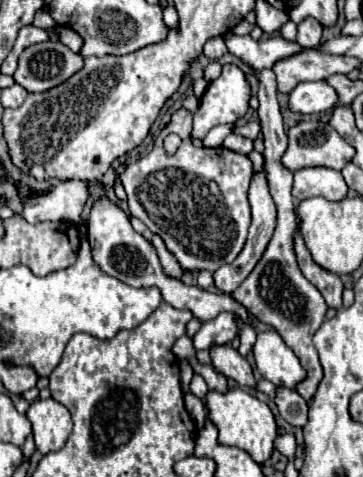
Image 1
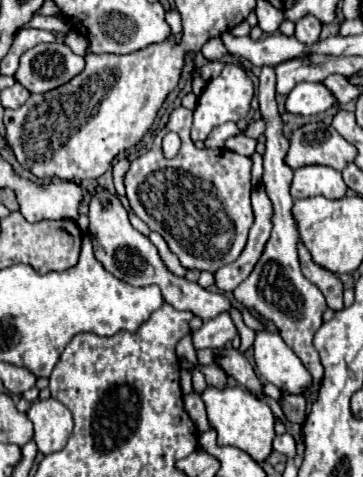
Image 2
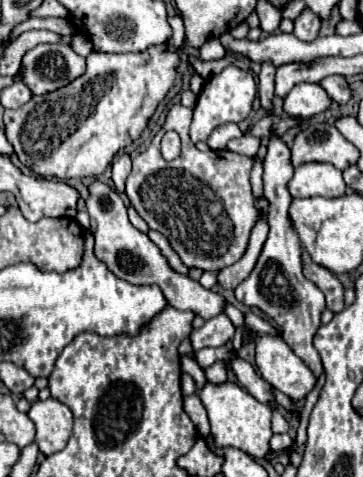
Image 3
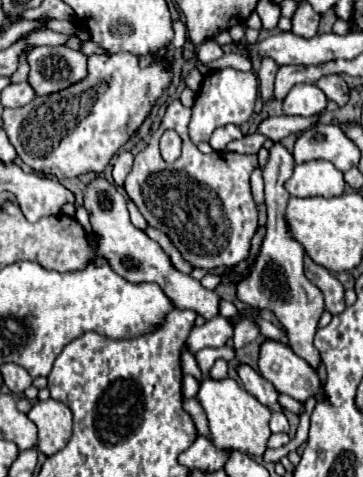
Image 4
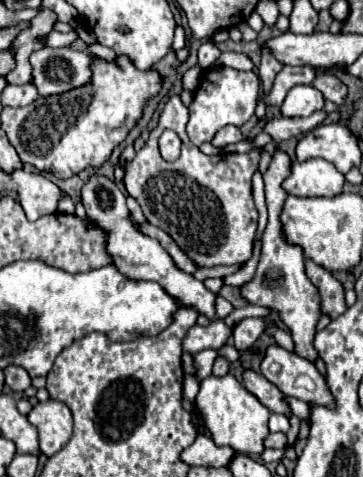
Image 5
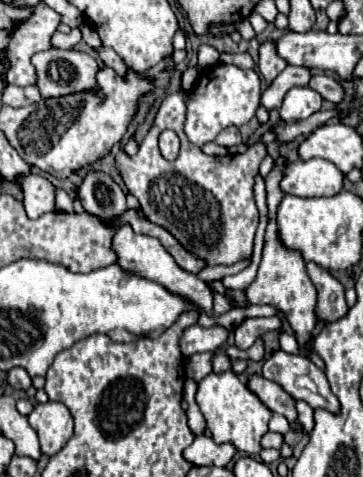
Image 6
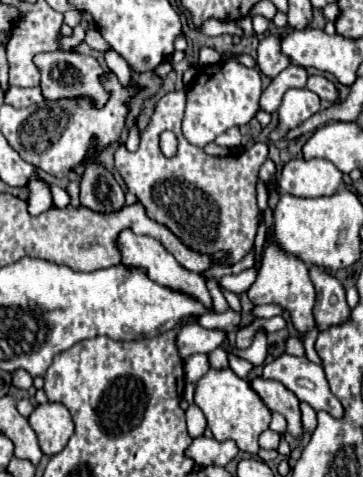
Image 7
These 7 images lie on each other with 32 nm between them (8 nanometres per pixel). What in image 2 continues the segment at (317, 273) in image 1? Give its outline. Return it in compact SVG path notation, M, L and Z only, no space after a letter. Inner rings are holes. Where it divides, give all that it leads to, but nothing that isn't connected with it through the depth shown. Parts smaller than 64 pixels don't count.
M298 240L298 258L300 258L302 274L304 274L312 284L316 284L316 286L320 288L320 292L322 292L324 298L326 298L328 308L340 310L340 308L342 308L342 282L340 282L340 278L338 278L336 274L328 272L326 268L320 268L320 266L312 260L308 248L304 248L302 240Z

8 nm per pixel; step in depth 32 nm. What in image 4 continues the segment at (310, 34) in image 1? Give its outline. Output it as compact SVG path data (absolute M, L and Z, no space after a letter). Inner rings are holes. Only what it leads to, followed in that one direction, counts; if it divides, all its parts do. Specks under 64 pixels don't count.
M300 2L300 8L292 16L292 32L302 38L314 38L318 34L320 16L312 10L308 2Z

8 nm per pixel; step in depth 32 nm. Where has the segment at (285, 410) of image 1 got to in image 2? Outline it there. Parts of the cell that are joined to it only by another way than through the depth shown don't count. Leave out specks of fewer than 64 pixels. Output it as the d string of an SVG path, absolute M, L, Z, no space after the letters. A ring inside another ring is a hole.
M282 392L280 408L282 408L284 418L288 422L304 424L304 420L306 420L306 400L304 400L304 396L290 394L290 392Z

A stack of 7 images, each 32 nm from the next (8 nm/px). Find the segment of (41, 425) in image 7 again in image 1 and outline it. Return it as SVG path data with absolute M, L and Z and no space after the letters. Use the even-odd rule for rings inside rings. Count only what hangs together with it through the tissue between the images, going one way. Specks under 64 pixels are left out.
M34 400L26 412L32 422L36 450L42 454L60 450L72 432L70 412L56 400Z

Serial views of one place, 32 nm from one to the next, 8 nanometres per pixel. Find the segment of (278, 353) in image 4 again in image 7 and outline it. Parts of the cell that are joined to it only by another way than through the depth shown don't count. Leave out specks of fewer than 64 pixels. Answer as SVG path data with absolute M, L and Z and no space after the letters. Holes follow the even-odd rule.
M280 354L272 362L264 364L264 378L282 382L298 400L308 402L314 410L326 410L328 414L340 418L342 404L330 392L328 380L322 366L310 362L306 356Z

